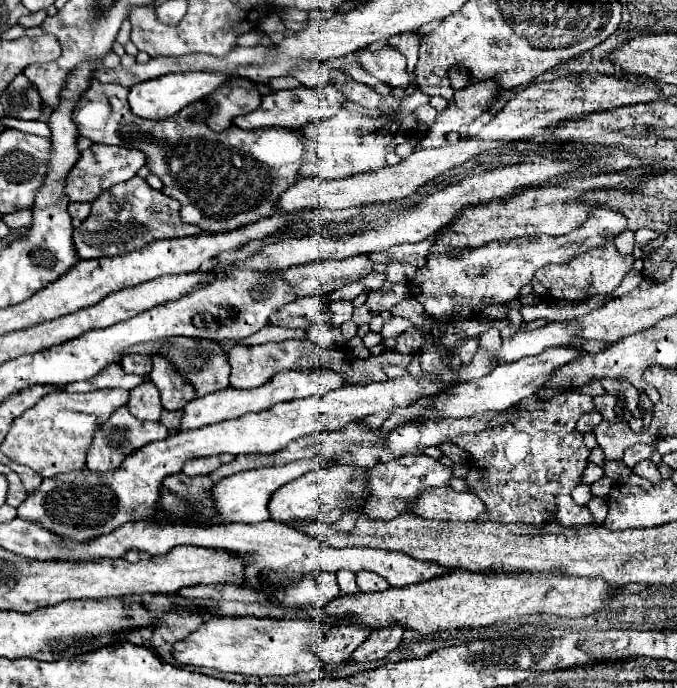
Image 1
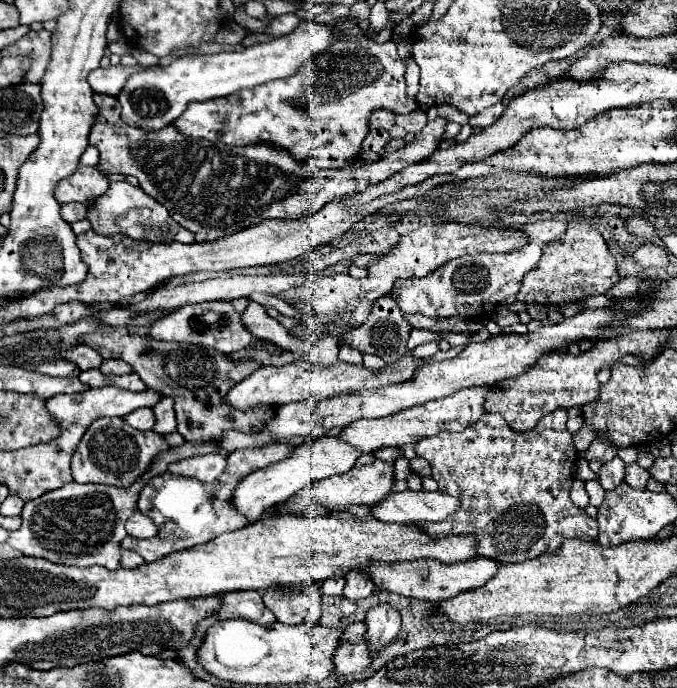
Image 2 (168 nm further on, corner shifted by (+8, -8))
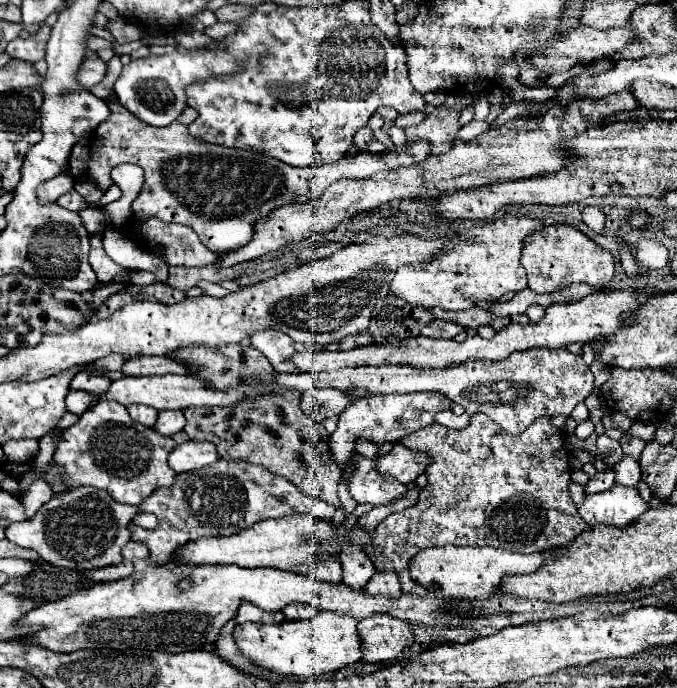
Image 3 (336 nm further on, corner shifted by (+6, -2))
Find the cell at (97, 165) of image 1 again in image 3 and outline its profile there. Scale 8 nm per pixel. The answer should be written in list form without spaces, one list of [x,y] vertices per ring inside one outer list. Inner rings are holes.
[[[58,174],[46,184],[42,184],[42,188],[38,188],[38,198],[42,202],[56,202],[62,194],[70,192],[72,188],[74,188],[74,178],[68,174]]]

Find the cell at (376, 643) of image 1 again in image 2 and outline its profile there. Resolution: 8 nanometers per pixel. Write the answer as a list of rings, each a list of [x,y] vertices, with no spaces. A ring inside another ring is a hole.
[[[378,604],[368,610],[366,614],[366,626],[368,626],[368,642],[374,644],[374,650],[384,648],[388,642],[394,640],[394,636],[400,630],[400,614],[390,604]]]

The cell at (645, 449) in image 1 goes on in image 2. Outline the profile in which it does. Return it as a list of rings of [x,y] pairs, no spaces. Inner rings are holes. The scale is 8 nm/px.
[[[618,456],[612,458],[608,464],[602,464],[602,468],[598,472],[600,486],[604,490],[614,490],[622,482],[622,478],[624,478],[624,468],[626,468],[626,464]]]

